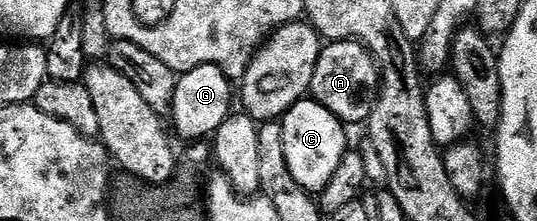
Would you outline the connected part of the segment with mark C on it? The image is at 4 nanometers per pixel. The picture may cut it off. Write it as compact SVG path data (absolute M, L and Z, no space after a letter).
M303 100L287 112L281 119L282 135L284 136L284 160L288 162L288 172L304 189L311 192L321 192L328 180L332 180L332 172L340 165L340 160L346 155L347 127L328 108L319 102Z

